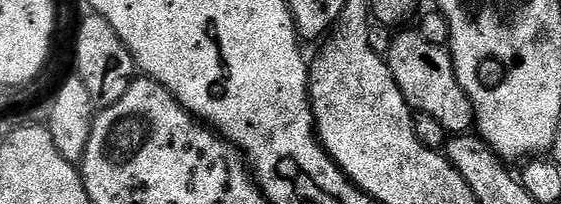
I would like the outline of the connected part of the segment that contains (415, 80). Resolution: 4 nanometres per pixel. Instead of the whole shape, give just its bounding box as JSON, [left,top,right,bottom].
[385,31,472,135]

